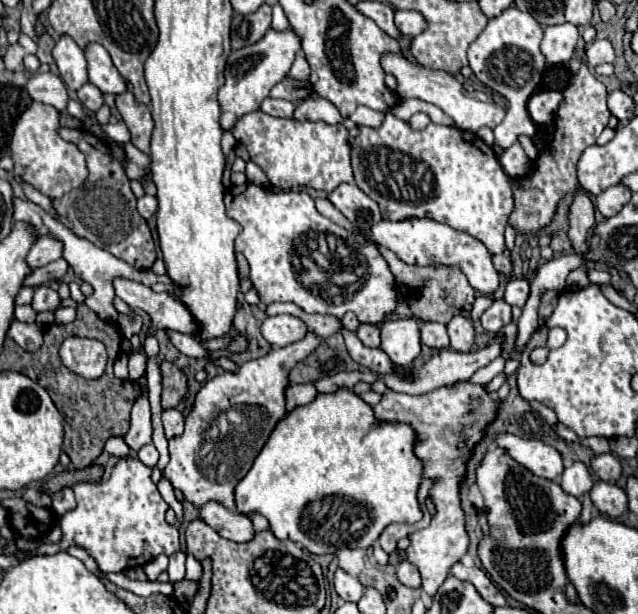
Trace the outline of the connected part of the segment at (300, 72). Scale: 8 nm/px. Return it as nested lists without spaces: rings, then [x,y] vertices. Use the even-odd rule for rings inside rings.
[[[303,53],[297,55],[297,59],[295,59],[295,63],[293,63],[291,71],[289,71],[289,77],[297,79],[297,81],[307,81],[309,79],[309,65],[307,65]]]

